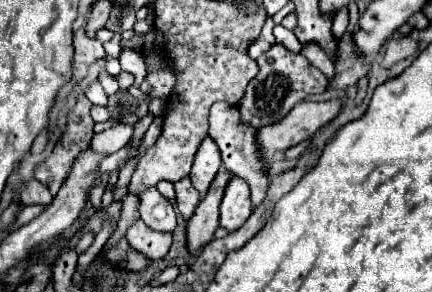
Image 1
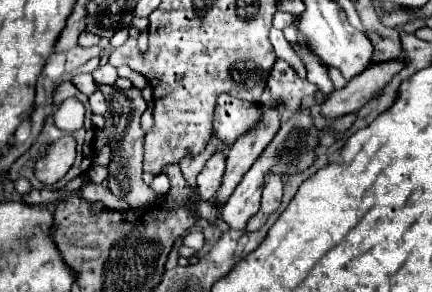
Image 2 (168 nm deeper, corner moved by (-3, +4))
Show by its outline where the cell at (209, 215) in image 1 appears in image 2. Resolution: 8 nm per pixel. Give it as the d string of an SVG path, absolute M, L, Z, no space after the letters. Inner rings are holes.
M278 106L264 108L258 124L254 128L250 128L244 136L240 136L232 144L232 148L228 148L224 180L222 180L218 194L214 196L216 204L222 206L230 198L230 194L234 192L234 188L238 186L242 176L256 162L256 156L260 156L260 152L264 152L264 148L268 146L268 142L272 140L272 136L276 134L278 128L280 128Z

